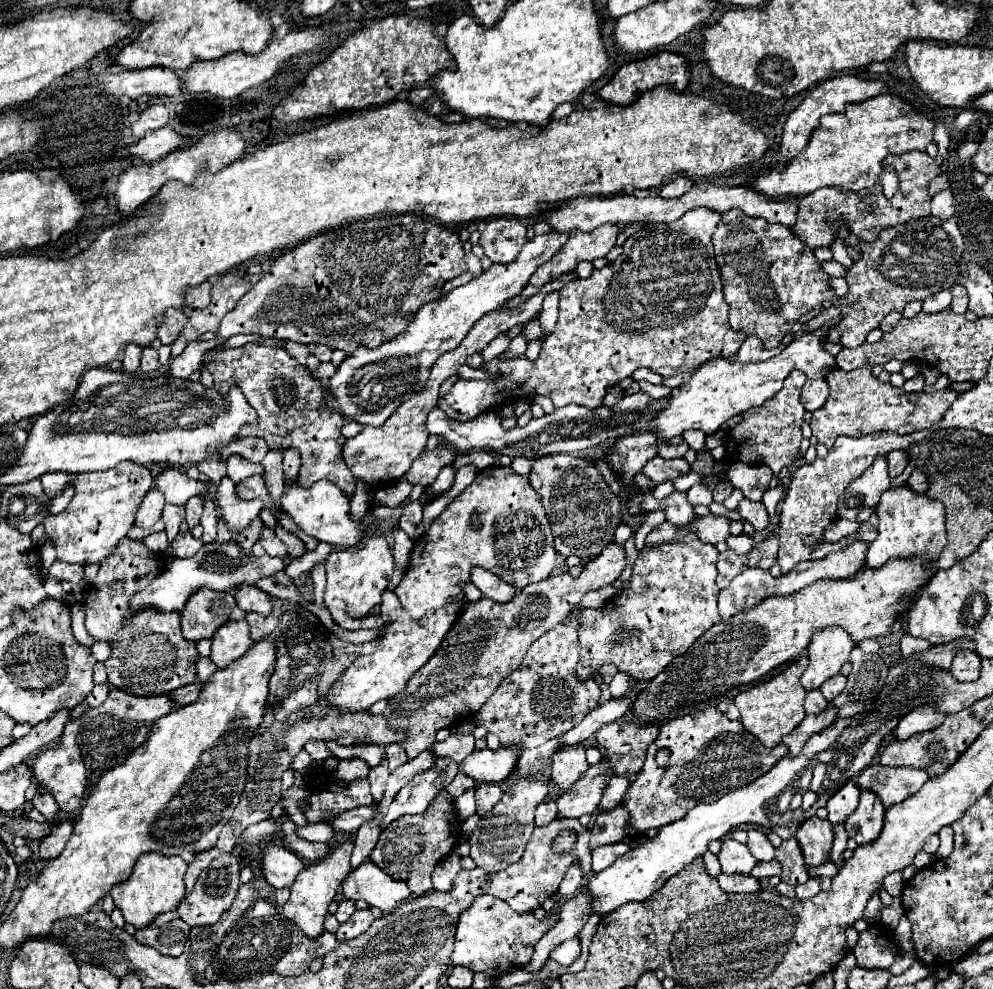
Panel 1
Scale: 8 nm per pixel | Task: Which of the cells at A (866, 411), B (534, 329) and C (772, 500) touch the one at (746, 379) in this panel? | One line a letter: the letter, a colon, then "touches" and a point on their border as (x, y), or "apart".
A: touches (830, 371)
B: apart
C: apart

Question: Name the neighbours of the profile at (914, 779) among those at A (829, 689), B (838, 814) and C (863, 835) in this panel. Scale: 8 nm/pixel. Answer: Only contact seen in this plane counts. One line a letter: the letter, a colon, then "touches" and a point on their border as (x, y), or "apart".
A: apart
B: touches (857, 784)
C: touches (877, 795)

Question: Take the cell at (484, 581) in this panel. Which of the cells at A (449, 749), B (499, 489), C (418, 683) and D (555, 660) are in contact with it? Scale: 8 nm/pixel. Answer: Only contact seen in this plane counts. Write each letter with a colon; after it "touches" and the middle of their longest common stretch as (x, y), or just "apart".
A: apart
B: touches (494, 574)
C: touches (498, 601)
D: apart

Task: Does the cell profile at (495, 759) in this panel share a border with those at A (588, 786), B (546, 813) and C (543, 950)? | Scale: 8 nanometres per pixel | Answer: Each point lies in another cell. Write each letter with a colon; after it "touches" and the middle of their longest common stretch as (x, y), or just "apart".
A: apart
B: apart
C: apart

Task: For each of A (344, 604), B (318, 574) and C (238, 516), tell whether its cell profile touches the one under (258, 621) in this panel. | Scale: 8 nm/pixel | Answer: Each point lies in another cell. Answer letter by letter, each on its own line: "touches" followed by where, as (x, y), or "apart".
A: apart
B: apart
C: apart

